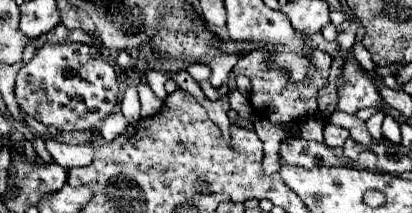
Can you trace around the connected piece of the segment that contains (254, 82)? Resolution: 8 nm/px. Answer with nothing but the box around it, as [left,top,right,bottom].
[233,49,331,123]

